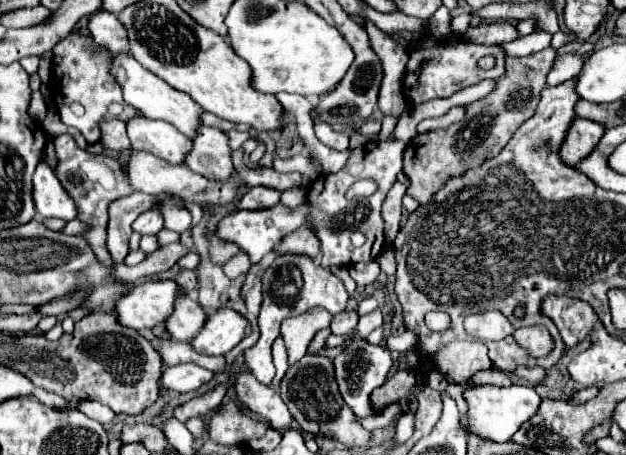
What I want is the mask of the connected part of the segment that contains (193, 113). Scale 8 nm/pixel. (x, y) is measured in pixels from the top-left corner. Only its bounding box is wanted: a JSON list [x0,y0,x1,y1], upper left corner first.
[110,54,202,138]

